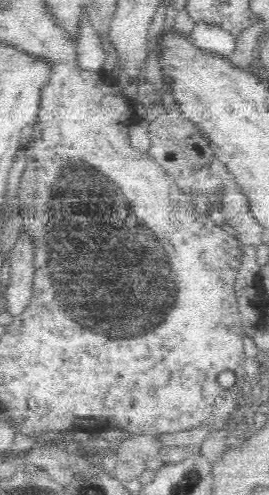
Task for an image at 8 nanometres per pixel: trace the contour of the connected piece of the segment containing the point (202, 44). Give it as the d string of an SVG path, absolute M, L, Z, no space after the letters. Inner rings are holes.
M204 23L195 25L190 40L194 48L218 60L230 60L235 51L236 41L232 40L230 35L222 29L206 26Z

